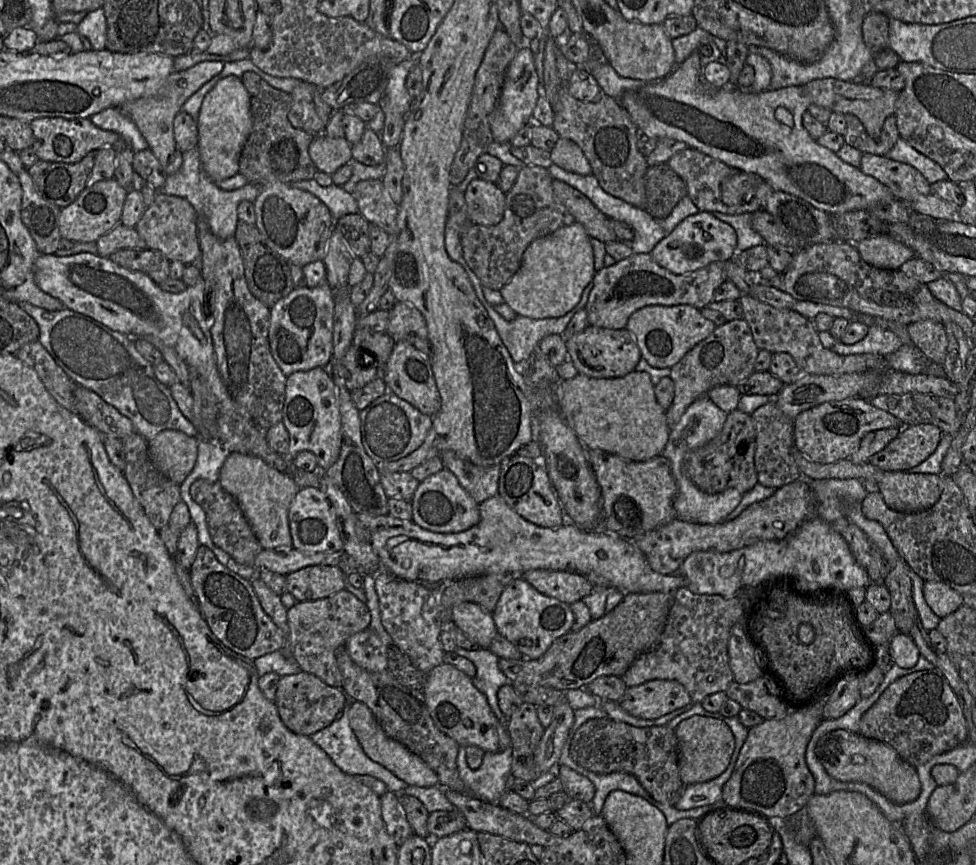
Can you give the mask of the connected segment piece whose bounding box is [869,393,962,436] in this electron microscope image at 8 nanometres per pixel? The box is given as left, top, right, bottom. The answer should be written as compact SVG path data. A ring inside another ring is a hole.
M906 393L877 395L871 404L898 418L904 427L932 424L943 434L954 436L960 427L955 400L933 394Z

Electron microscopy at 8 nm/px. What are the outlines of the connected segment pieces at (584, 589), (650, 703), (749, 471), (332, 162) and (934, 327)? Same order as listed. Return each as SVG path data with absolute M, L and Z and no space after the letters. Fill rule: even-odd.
M536 569L518 575L543 595L566 604L581 601L593 591L585 576L571 571Z
M650 680L628 687L618 704L630 715L657 719L691 703L685 687L675 680Z
M736 409L728 414L721 432L714 439L685 455L682 473L706 494L718 494L728 489L736 489L745 494L758 483L754 465L755 450L756 431L753 419Z
M316 135L308 151L317 170L329 175L353 160L352 144L344 137Z
M921 320L908 327L913 344L931 361L943 365L947 352L945 324L935 320Z

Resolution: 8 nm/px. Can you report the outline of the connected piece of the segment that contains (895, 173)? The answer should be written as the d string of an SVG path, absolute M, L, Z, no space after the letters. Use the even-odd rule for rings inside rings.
M863 153L859 169L887 186L893 197L909 203L919 195L930 194L930 183L913 166L885 156Z

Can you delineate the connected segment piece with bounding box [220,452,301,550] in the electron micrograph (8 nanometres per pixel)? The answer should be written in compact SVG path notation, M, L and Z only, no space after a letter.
M233 452L223 464L220 483L240 505L263 549L293 549L288 513L301 488L289 473L274 468L255 455Z

